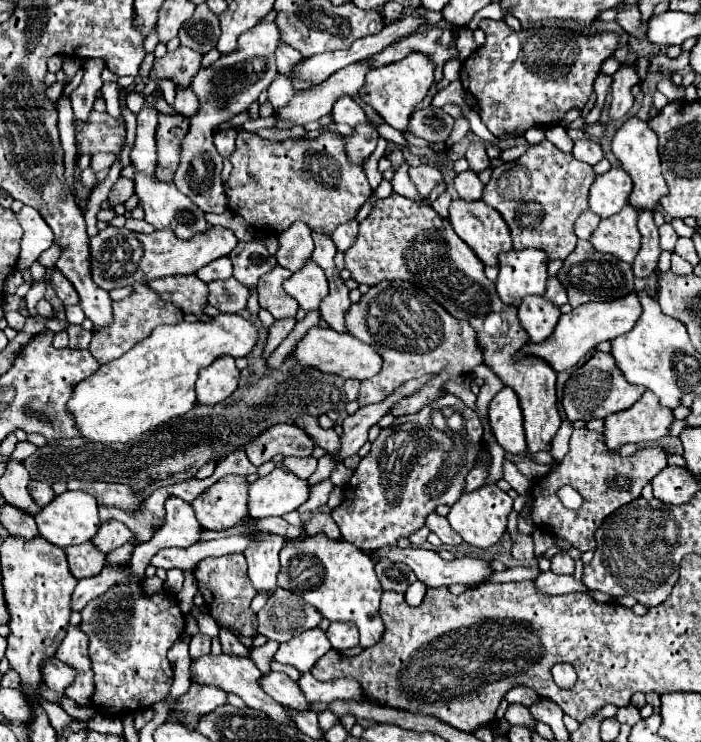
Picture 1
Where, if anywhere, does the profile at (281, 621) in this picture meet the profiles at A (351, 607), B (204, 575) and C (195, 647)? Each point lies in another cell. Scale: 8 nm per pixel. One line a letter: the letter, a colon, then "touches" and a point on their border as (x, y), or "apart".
A: touches (302, 599)
B: touches (257, 622)
C: apart

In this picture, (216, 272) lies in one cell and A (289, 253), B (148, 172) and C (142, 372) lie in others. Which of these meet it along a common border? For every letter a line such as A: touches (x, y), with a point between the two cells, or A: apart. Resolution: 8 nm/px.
A: apart
B: apart
C: apart

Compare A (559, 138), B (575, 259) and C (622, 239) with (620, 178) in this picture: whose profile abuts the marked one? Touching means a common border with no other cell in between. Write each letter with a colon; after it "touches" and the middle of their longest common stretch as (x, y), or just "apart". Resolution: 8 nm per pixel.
A: apart
B: apart
C: touches (614, 213)

